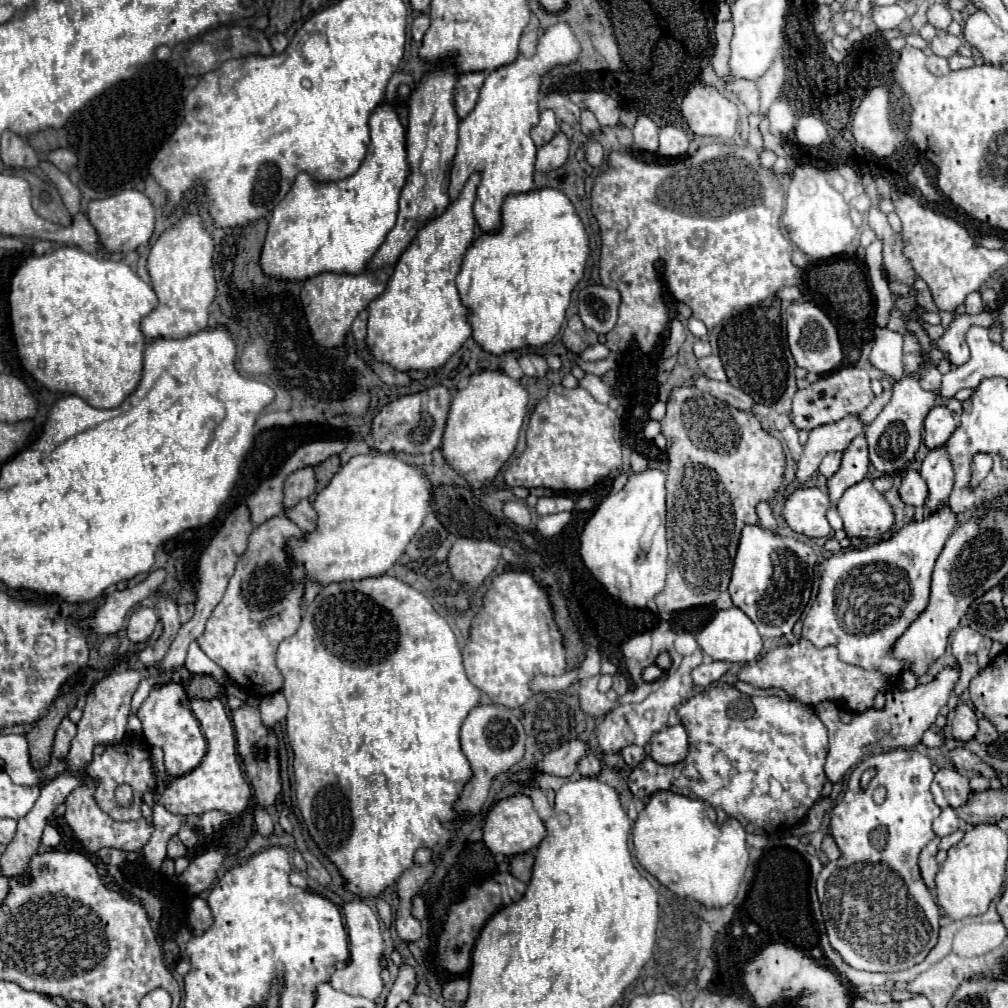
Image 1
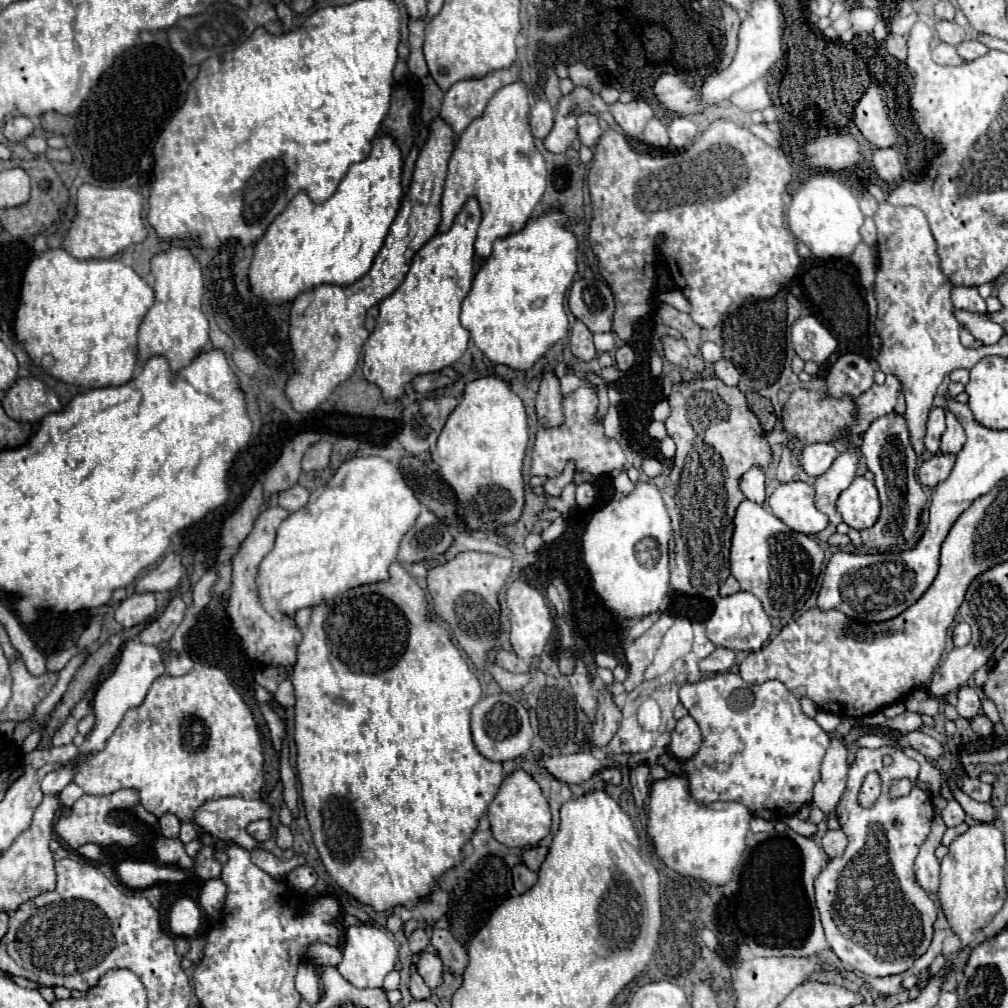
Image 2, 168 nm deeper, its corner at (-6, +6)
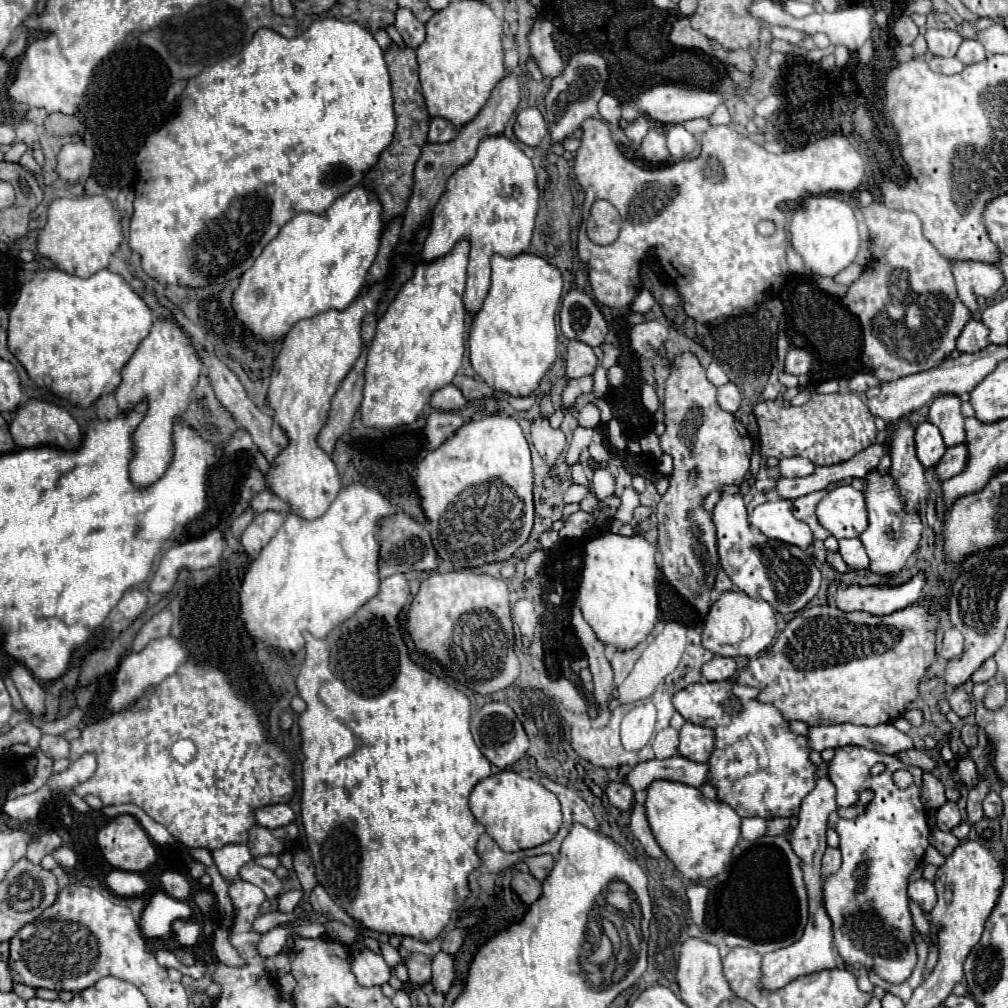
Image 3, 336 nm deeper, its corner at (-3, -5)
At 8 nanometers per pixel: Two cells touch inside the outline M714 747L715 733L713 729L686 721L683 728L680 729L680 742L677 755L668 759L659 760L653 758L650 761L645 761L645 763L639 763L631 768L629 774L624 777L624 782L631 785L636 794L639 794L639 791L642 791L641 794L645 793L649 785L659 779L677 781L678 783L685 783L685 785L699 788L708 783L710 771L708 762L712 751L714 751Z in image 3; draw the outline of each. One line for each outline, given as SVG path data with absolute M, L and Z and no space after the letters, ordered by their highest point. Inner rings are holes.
M686 721L680 729L678 754L696 761L708 763L715 747L715 733L713 729Z
M677 754L668 759L653 758L639 763L631 768L629 774L624 777L624 782L631 785L636 794L639 794L639 791L642 791L641 794L645 793L649 785L659 779L699 788L708 783L709 771L708 763L696 763Z

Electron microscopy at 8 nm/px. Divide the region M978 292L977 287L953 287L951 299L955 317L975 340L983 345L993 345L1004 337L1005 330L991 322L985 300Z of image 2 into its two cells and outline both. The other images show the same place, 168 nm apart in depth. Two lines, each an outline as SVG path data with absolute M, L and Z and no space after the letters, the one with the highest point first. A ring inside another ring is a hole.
M953 287L952 305L955 309L970 311L974 314L988 314L985 300L978 292L977 287Z
M955 309L954 313L959 323L964 325L974 339L980 340L983 345L996 344L1005 335L1004 328L991 322L989 314L979 315L959 309Z

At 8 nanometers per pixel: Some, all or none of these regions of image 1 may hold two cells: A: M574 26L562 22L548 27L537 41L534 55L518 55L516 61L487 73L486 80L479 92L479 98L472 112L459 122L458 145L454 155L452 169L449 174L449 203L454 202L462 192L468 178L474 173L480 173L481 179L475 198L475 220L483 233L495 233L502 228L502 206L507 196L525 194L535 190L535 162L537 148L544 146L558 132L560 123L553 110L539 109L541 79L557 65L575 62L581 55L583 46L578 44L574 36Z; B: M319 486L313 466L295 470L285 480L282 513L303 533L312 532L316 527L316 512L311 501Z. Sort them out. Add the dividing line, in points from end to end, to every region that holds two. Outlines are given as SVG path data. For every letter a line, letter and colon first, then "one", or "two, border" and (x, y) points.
A: two, border (541, 109), (538, 119), (529, 130), (529, 135), (537, 147)
B: two, border (311, 498), (302, 498), (293, 505), (283, 507)

